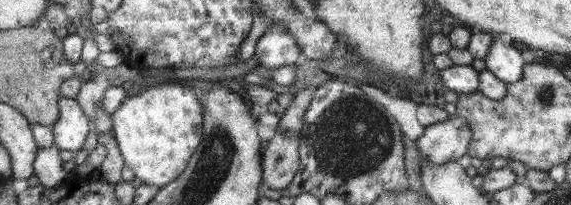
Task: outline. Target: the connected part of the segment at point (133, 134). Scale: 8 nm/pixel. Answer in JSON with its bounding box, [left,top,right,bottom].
[110,79,203,189]

